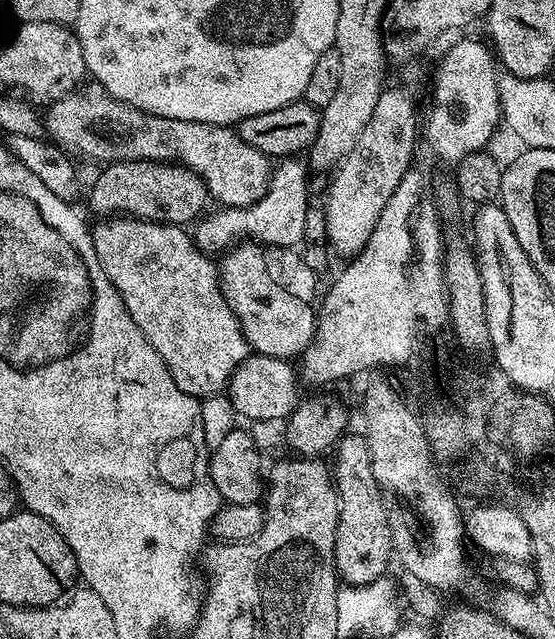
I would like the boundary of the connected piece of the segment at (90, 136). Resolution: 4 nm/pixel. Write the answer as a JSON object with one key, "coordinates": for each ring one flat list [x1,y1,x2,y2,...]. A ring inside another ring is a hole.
{"coordinates":[[80,87,67,97,54,101,48,107,51,109,48,110,47,116,45,112,46,135,68,153,80,152,83,156,103,160,104,165,126,160,161,160,165,164,184,164,203,179,208,197,212,201,220,200,219,204,224,209,248,208,266,194,267,183,271,181,273,171,272,161,261,150,253,150,253,146,241,139,234,127,209,122,189,122,181,118,161,118,123,104,120,100,114,100,104,88,87,87]]}

